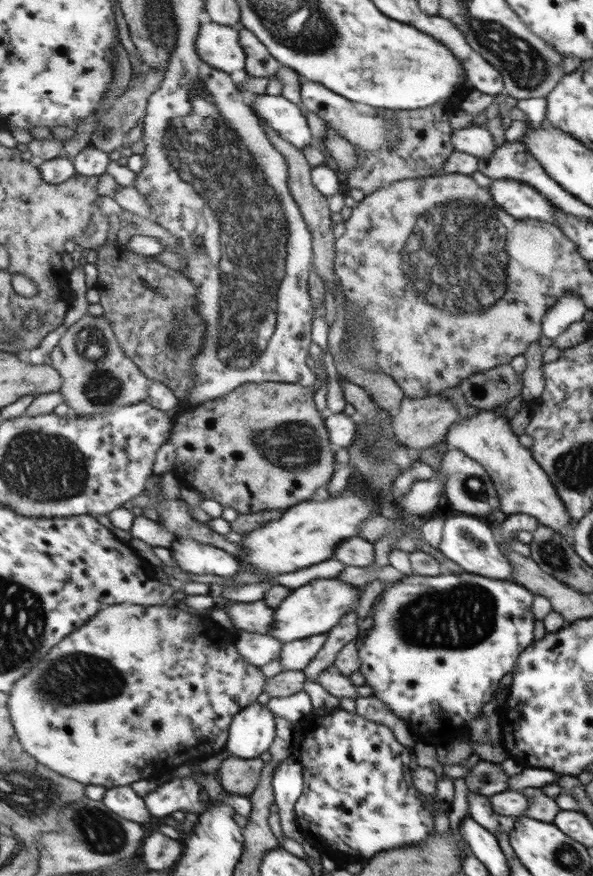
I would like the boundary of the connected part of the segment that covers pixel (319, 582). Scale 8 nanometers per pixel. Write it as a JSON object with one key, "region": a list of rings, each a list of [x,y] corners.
{"region":[[[317,579],[301,588],[293,589],[284,603],[276,609],[275,623],[269,635],[283,644],[295,640],[324,635],[333,630],[355,608],[361,604],[362,588],[341,579]]]}

